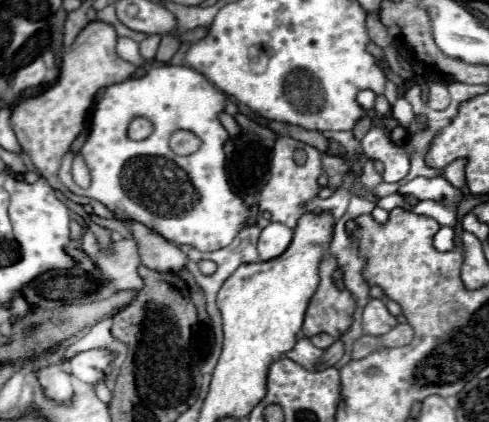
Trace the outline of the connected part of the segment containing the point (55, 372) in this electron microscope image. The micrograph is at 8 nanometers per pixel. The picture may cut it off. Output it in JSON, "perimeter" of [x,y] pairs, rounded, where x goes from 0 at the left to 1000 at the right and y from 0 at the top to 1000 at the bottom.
{"perimeter":[[[125,863],[88,872],[80,882],[80,905],[88,910],[88,924],[96,929],[96,938],[104,938],[108,948],[137,953],[145,943],[145,929],[149,929],[145,886],[133,882]]]}

